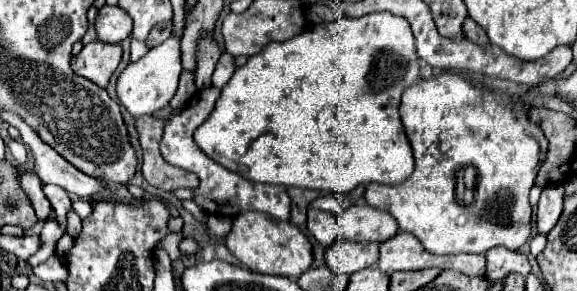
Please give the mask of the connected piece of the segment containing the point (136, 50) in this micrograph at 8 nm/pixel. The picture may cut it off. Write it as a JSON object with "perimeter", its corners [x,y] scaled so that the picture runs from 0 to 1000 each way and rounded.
{"perimeter":[[[229,131],[229,186],[225,186],[225,206],[243,206],[256,172],[260,172],[260,158],[253,151],[253,144],[246,144],[246,137],[236,137],[236,131]]]}

